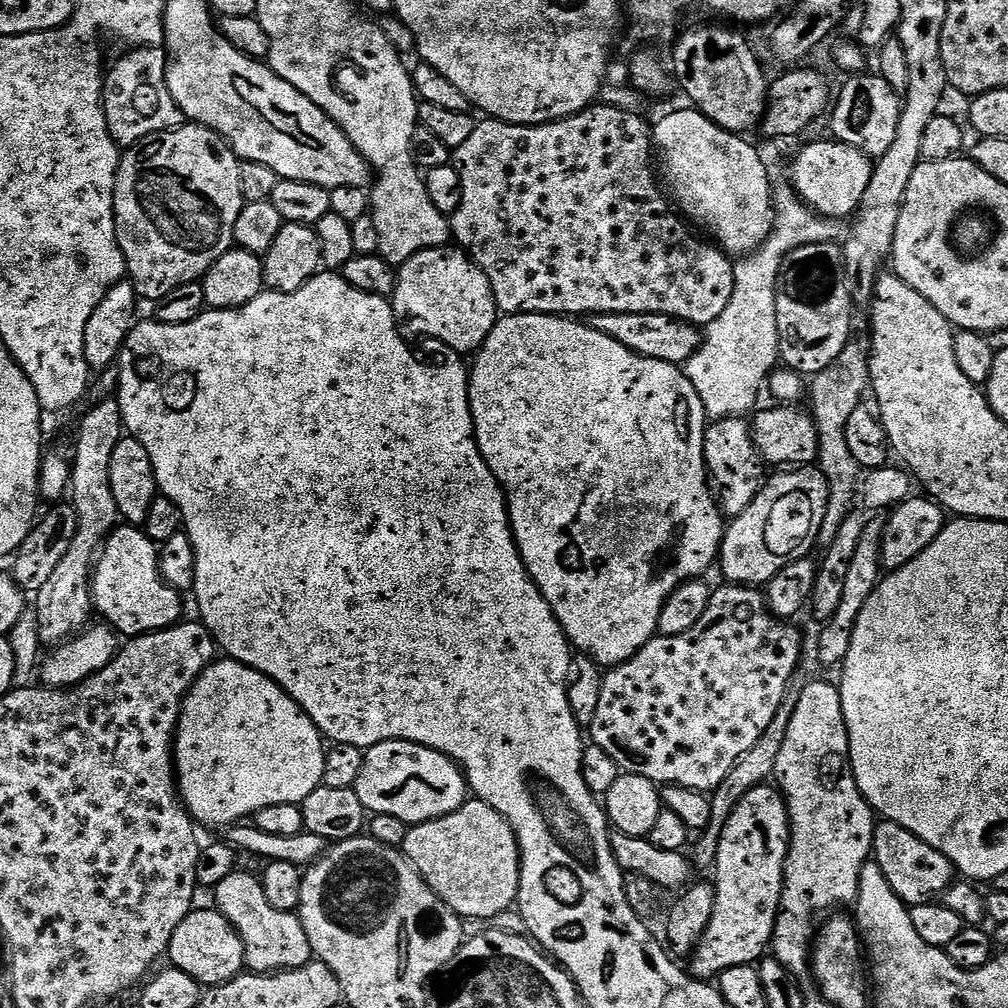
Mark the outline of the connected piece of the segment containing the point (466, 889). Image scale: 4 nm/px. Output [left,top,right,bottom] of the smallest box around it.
[402,799,520,922]

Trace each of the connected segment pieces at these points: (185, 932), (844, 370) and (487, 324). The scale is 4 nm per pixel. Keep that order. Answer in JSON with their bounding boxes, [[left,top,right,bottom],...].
[[166,910,245,986],[808,342,870,527],[390,246,498,354]]

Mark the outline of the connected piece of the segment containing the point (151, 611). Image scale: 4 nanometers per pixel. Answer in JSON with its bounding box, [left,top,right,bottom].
[90,526,182,638]

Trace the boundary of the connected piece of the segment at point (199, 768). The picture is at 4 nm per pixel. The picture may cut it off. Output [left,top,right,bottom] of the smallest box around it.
[174,658,316,830]

